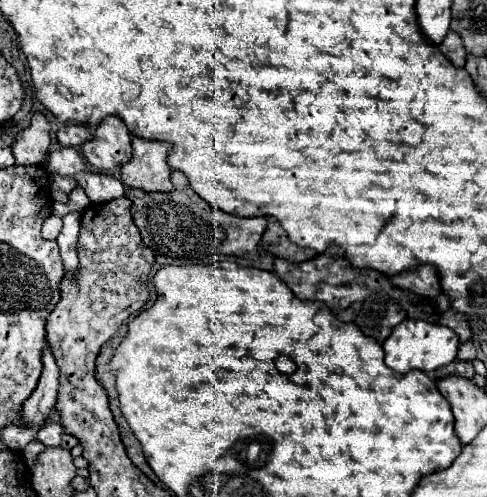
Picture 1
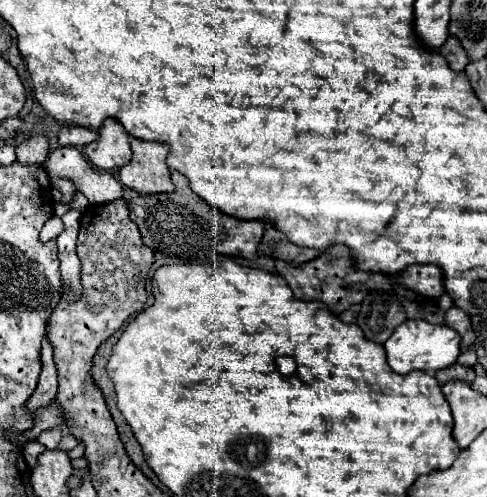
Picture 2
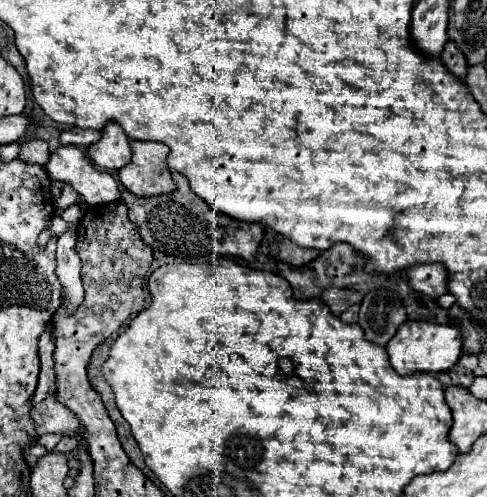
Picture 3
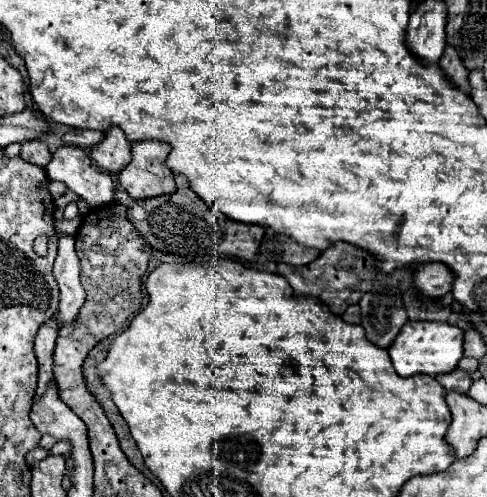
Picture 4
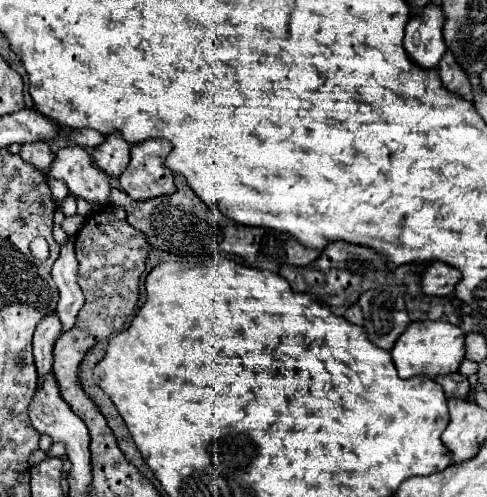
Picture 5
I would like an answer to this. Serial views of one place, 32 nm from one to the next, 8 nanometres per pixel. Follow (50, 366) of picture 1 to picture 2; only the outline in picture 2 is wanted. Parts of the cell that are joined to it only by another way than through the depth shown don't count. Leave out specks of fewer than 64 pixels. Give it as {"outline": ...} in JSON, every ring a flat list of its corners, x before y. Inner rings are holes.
{"outline":[[44,338,44,342,42,342,42,374,40,374,34,394,26,402,26,408,28,408,32,420,36,420,36,412,40,408,46,408,48,404,54,402,56,390,58,390,58,372,56,372,56,364,52,360,52,346]]}

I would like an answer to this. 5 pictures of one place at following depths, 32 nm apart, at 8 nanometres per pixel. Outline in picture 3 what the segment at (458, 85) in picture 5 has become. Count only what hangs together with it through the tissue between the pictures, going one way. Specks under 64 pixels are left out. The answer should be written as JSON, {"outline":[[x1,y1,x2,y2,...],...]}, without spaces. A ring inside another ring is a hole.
{"outline":[[452,40,446,42,440,58,444,60,446,68,448,68,452,74,456,74,456,76,460,76,460,78,464,80,464,76,466,76,466,66,468,66,468,64,466,64,466,60,464,60,464,54,456,48,456,44,454,44]]}

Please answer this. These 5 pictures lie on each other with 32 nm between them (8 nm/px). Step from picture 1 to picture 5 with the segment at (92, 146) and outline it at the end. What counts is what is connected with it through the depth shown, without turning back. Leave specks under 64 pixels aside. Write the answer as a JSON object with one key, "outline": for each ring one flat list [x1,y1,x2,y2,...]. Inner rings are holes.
{"outline":[[112,132,104,144,94,148,92,158,108,176,120,176,130,162,130,144,120,136,120,132]]}

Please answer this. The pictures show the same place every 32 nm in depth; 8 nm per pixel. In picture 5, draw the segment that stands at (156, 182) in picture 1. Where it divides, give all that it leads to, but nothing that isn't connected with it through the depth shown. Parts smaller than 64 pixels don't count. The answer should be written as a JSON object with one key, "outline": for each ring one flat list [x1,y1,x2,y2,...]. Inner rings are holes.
{"outline":[[146,140,132,146,132,158,128,168,120,174,120,188,132,200,148,200,176,190,172,172,162,166,172,144,166,140],[154,158,158,166,148,166,148,160]]}

